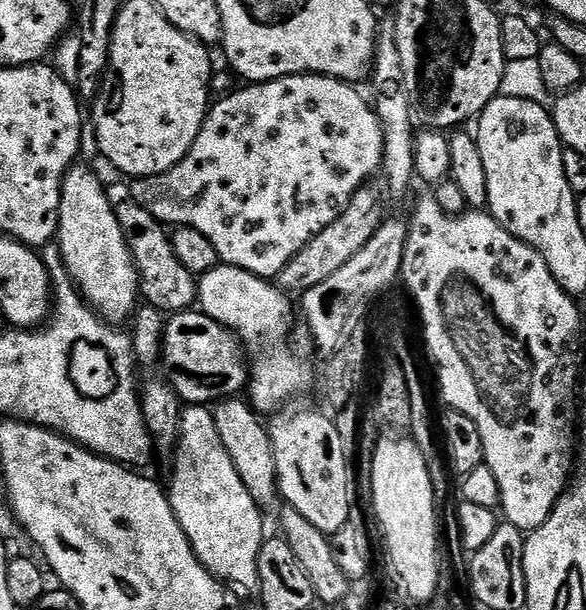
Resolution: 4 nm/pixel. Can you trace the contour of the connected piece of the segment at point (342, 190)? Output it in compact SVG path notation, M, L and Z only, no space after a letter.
M300 73L244 87L222 96L210 108L195 143L174 169L157 177L136 178L131 192L133 201L143 211L151 211L162 225L186 225L207 235L224 264L273 279L323 227L339 219L355 191L378 176L384 159L384 131L360 88L334 77Z

